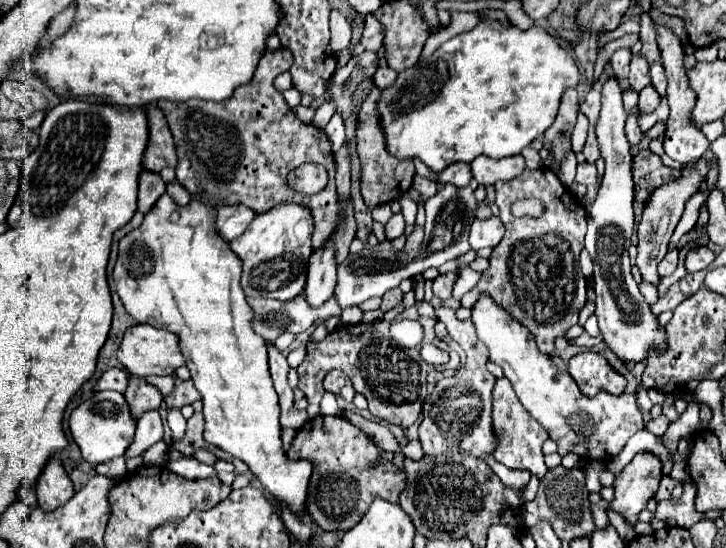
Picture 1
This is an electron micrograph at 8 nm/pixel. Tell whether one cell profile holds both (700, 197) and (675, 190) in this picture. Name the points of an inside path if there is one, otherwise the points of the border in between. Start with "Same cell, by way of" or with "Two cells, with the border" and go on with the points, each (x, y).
Two cells, with the border (668, 251), (668, 246), (671, 237), (673, 236), (674, 230), (682, 217), (682, 214), (685, 209), (685, 204), (700, 189)

